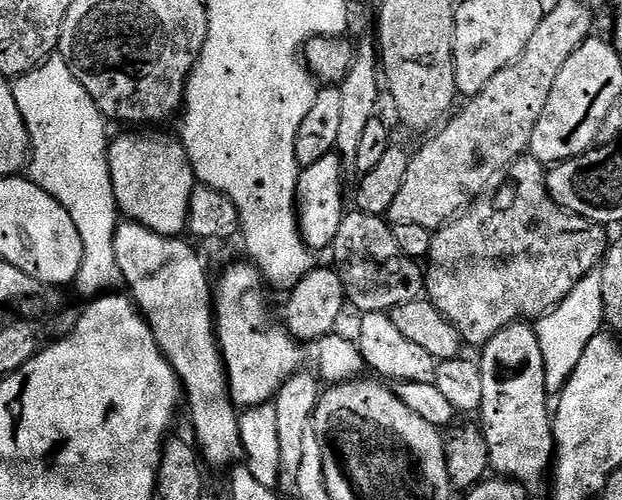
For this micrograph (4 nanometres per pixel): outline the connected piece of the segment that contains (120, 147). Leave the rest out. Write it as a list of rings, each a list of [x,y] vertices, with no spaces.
[[[131,129],[128,135],[119,135],[110,140],[107,160],[111,170],[111,184],[115,203],[130,222],[140,223],[159,235],[179,237],[184,234],[189,213],[189,197],[197,182],[195,170],[182,142],[171,135],[162,135],[159,129]]]

